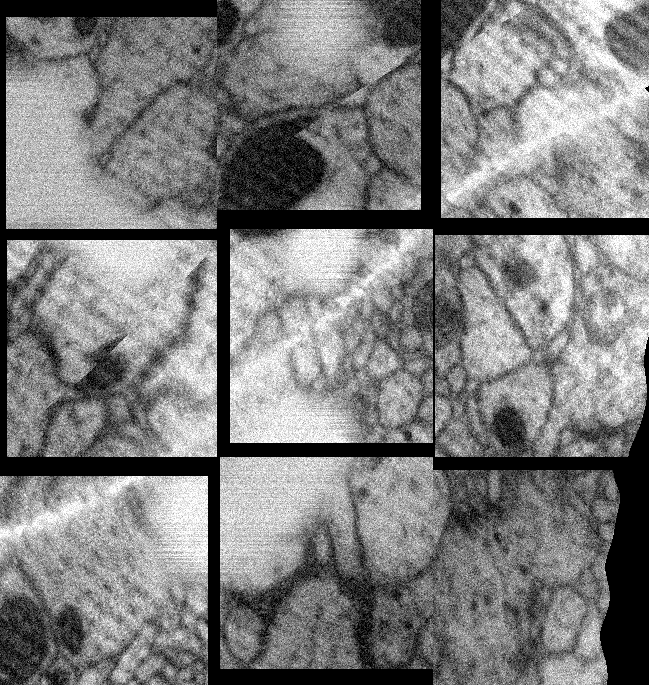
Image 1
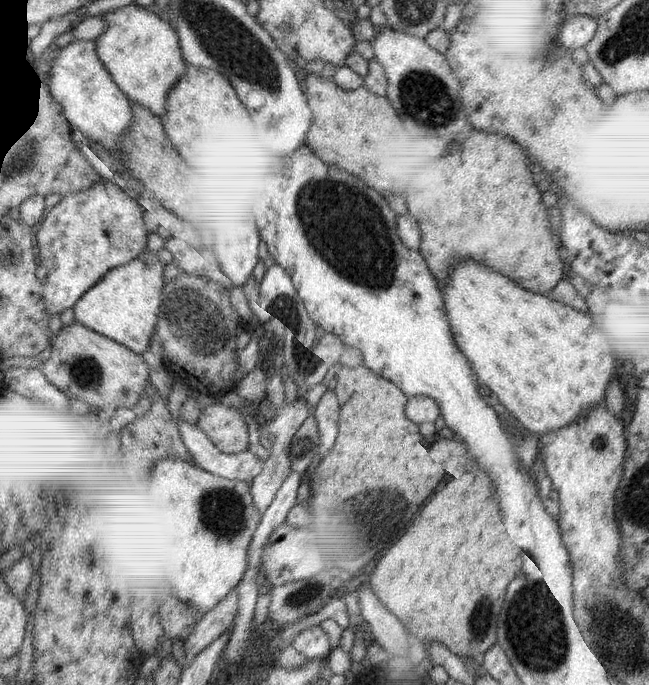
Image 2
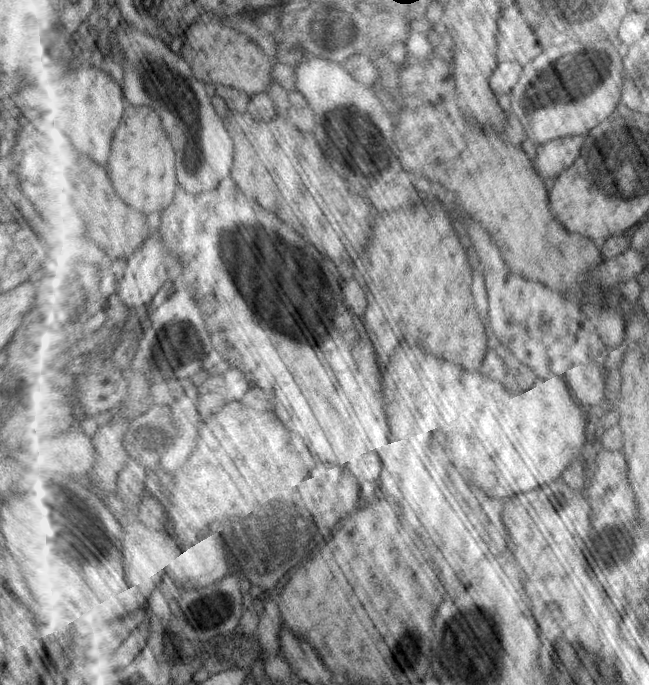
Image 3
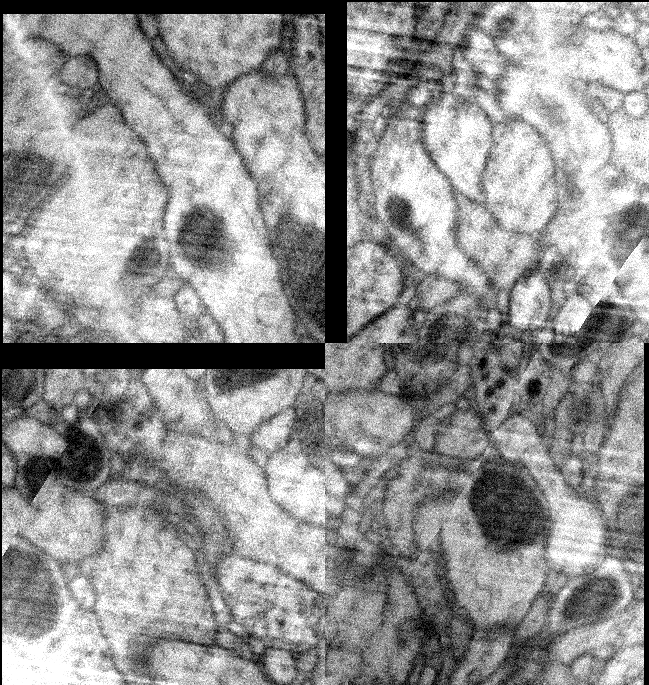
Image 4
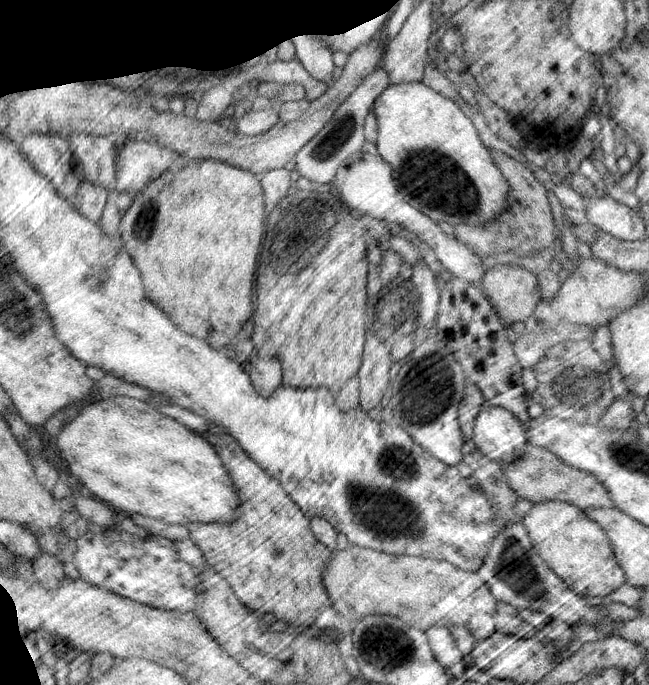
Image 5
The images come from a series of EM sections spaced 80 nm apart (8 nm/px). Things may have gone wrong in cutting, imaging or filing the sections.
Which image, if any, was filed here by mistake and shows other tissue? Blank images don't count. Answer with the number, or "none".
none

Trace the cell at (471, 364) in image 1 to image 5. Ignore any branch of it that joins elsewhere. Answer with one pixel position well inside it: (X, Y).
(648, 342)

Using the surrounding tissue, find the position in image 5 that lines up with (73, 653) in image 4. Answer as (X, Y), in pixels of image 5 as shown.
(313, 481)

